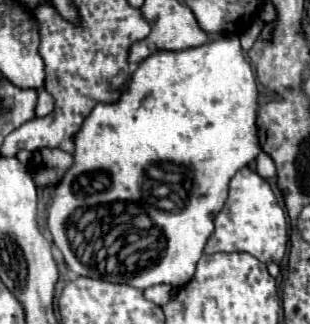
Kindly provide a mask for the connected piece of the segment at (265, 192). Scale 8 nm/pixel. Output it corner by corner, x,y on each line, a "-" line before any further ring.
243,167
229,183
229,197
225,207
215,217
215,231
207,241
205,253
217,251
245,251
263,263
279,263
287,251
287,219
277,203
269,183
249,167

